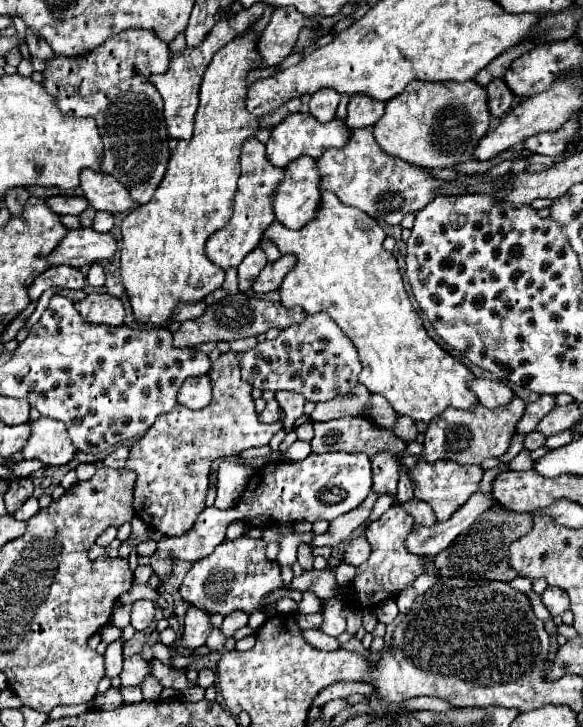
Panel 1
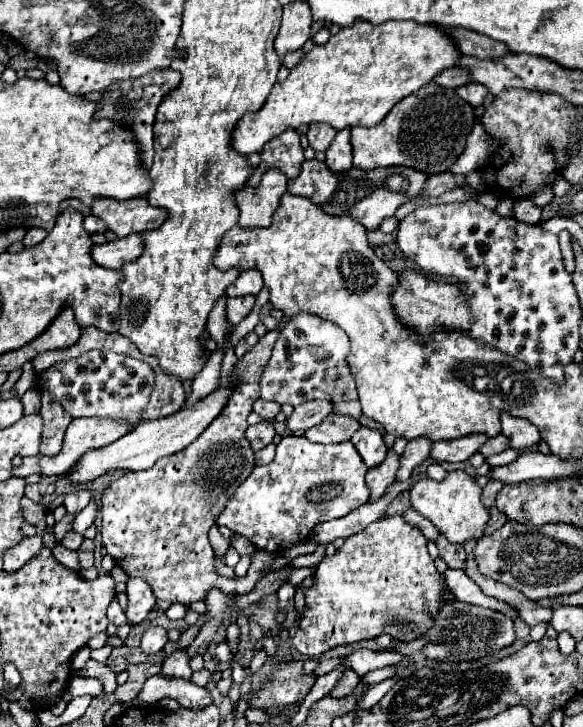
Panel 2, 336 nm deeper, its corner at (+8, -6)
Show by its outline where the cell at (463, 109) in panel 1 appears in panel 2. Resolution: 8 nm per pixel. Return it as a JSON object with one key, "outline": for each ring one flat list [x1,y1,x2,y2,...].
{"outline":[[431,82,421,88,419,94,411,94,395,104,377,126,351,128,353,166,361,170,409,166,423,174,447,172,463,154,467,136,471,134,475,122,477,118,471,104,461,100,455,90,441,88]]}

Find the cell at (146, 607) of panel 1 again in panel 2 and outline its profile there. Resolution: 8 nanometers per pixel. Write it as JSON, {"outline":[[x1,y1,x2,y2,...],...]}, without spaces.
{"outline":[[151,626,141,636,141,650,145,654,155,654,155,652,161,652,167,642,169,642,167,630,161,626]]}

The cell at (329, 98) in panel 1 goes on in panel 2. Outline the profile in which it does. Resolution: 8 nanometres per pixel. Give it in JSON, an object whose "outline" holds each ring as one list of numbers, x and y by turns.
{"outline":[[313,122,309,126,309,132,307,132,307,138,309,138,309,146,315,148,317,152,319,150,327,150,329,144,333,142,337,130,329,124,321,124,321,122]]}

